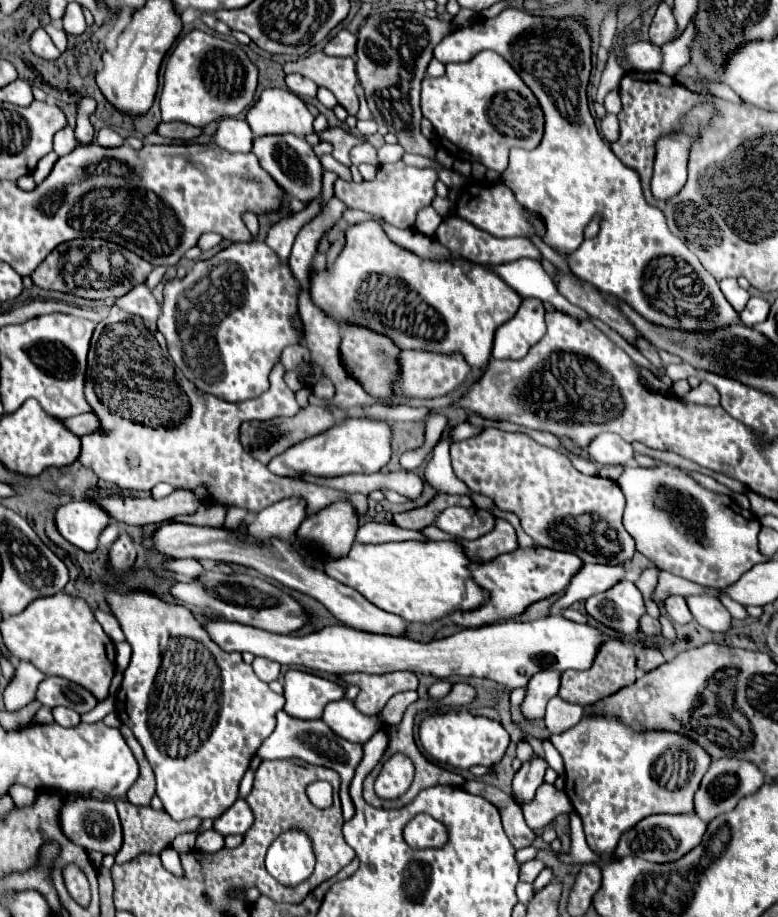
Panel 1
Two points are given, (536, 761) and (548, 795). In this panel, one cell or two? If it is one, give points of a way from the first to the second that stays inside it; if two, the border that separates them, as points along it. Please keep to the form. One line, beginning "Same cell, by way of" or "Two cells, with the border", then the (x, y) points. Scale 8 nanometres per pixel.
Two cells, with the border (519, 804), (524, 804), (525, 802), (530, 802), (531, 800), (533, 800), (537, 788), (539, 788), (539, 786), (541, 786), (541, 784), (544, 783)

